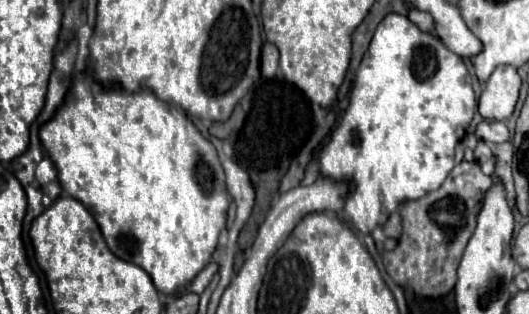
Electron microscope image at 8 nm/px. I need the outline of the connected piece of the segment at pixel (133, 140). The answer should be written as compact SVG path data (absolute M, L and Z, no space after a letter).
M89 71L81 73L75 77L75 85L71 89L71 93L67 95L65 103L61 109L57 109L55 117L45 123L39 131L41 135L41 141L43 141L43 147L49 151L49 157L51 161L55 163L57 167L57 175L59 175L59 183L61 187L71 195L75 197L77 201L81 201L85 205L85 209L95 217L109 249L125 259L125 261L131 261L139 267L143 267L149 277L153 279L153 285L157 287L157 291L161 295L167 295L167 297L173 297L177 295L179 289L187 287L193 283L193 279L209 265L211 261L211 255L215 253L215 247L217 247L217 239L219 239L219 233L225 229L227 225L227 209L229 209L229 193L227 193L227 185L225 185L225 175L223 175L223 167L219 163L219 157L217 157L217 151L215 147L205 139L201 137L201 133L195 129L193 133L193 123L185 117L183 111L179 111L177 107L157 99L153 93L147 93L147 91L141 91L141 93L125 93L121 89L103 89L103 85L99 85Z

